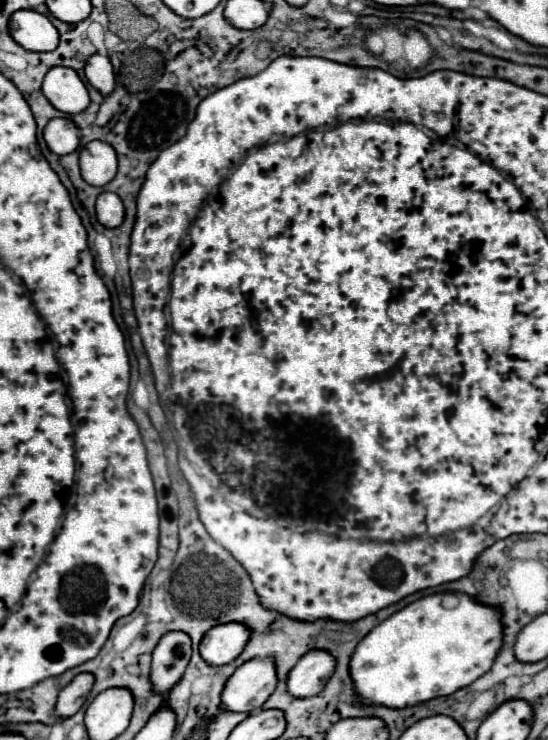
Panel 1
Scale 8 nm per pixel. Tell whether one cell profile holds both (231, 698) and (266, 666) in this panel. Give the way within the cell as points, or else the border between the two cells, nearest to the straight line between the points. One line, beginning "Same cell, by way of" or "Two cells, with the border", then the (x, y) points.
Same cell, by way of (251, 683)

